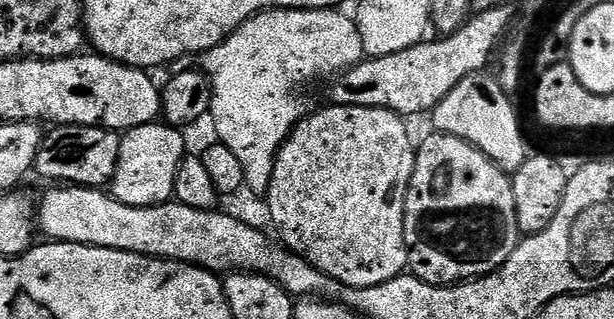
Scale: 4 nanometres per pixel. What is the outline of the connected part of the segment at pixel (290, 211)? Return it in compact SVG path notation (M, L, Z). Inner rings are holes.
M328 105L325 111L316 111L300 120L296 128L288 134L288 139L281 145L280 152L276 155L276 164L272 180L266 192L268 199L268 215L276 226L275 234L279 242L296 255L302 256L310 265L314 265L322 273L326 273L331 279L339 283L345 283L348 287L373 287L382 285L394 277L405 274L408 271L408 250L404 240L404 198L410 185L410 177L414 173L414 161L416 153L414 142L408 136L408 127L401 116L386 109L377 107L338 107Z

